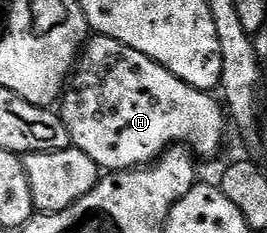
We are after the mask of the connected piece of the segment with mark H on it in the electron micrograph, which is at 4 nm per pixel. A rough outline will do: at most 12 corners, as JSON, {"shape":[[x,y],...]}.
{"shape":[[94,35],[60,101],[106,173],[220,150],[216,95]]}

